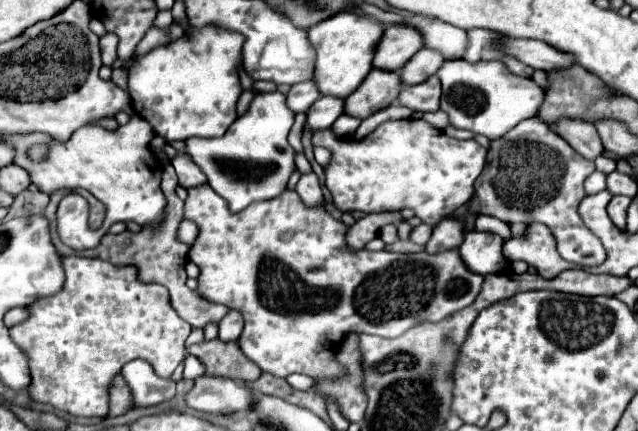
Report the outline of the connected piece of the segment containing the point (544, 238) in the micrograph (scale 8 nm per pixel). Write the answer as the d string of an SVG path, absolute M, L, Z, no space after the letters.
M530 224L522 236L504 242L504 256L512 262L524 260L528 266L536 268L542 278L556 278L560 272L576 268L566 262L558 250L552 232L544 224Z

